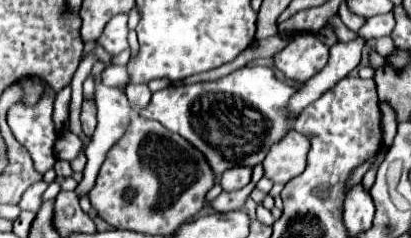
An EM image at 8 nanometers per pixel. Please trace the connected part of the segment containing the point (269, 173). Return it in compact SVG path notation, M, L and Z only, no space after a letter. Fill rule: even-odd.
M289 130L273 150L269 150L263 168L265 176L275 184L287 184L291 178L305 170L305 158L309 152L309 140L297 130Z

